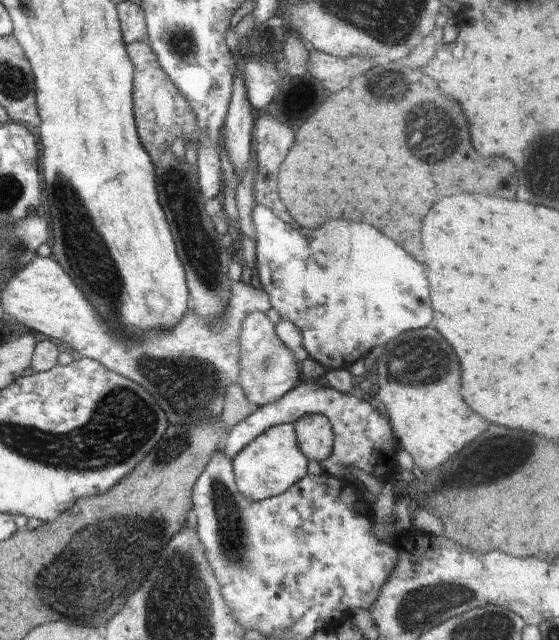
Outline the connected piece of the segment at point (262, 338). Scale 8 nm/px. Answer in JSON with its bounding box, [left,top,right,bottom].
[238,312,303,408]

